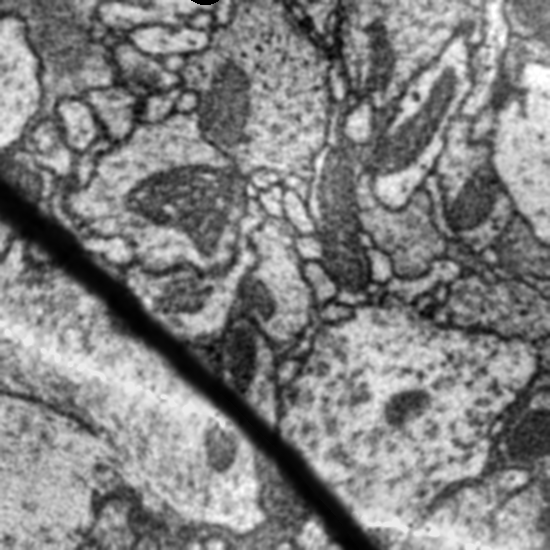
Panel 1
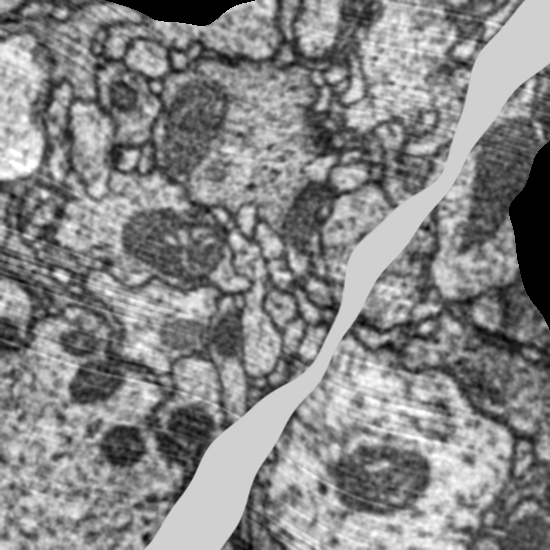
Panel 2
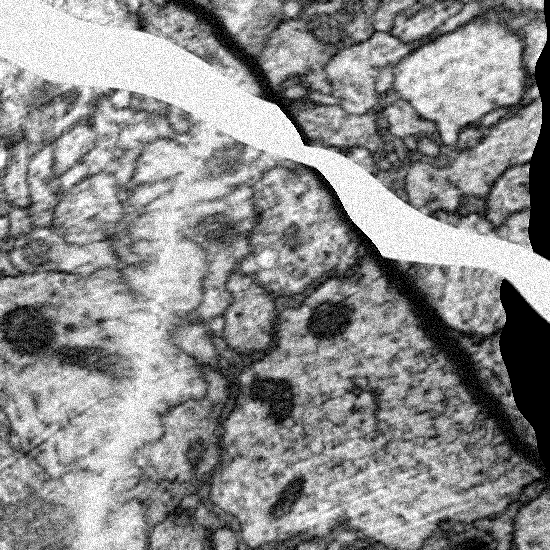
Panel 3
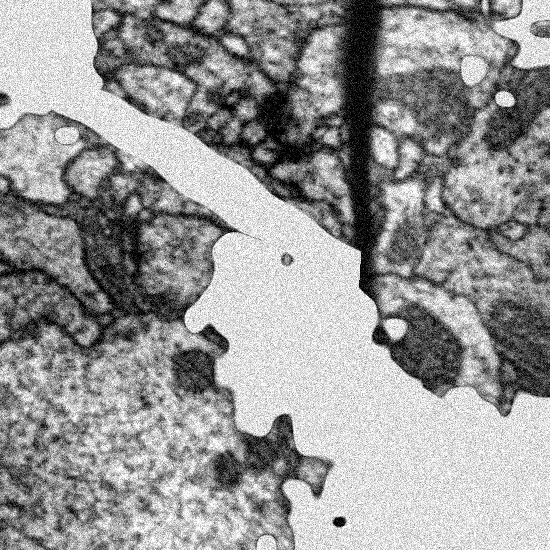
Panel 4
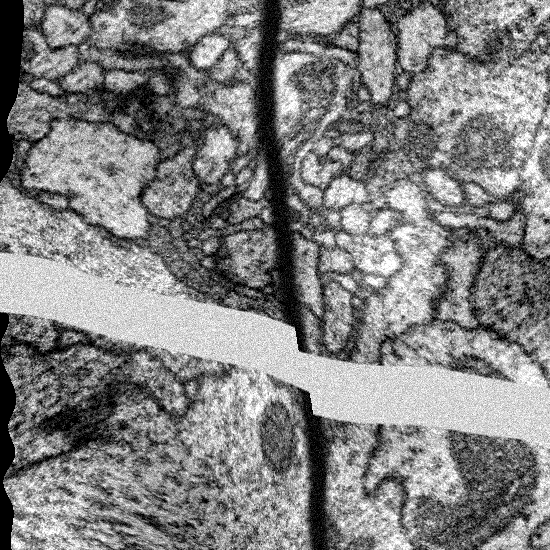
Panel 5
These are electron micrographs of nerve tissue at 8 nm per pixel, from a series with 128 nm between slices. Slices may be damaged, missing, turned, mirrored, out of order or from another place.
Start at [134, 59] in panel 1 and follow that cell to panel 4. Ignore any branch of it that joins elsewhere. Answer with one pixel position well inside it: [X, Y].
[152, 42]

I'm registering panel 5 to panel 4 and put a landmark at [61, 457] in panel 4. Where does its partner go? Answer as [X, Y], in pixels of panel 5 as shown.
[123, 524]

